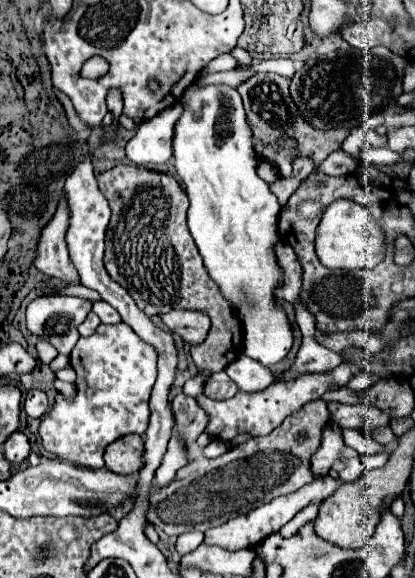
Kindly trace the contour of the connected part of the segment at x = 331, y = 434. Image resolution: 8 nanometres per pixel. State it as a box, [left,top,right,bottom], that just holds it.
[311,424,345,478]

